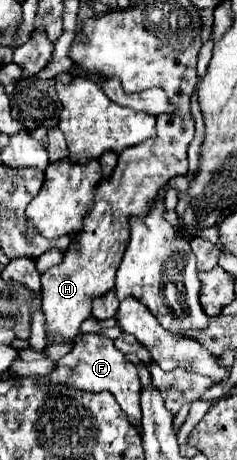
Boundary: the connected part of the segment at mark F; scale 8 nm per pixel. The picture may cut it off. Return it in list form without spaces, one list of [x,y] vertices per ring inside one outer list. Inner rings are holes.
[[[81,334],[75,340],[73,350],[63,356],[59,360],[59,368],[53,374],[43,376],[43,380],[51,380],[51,382],[63,382],[67,386],[75,386],[79,390],[87,390],[87,392],[111,392],[115,396],[115,400],[119,402],[119,406],[123,408],[123,412],[127,414],[129,422],[135,428],[139,426],[139,418],[141,418],[141,410],[139,410],[139,394],[141,394],[141,382],[137,376],[137,368],[129,362],[125,362],[123,352],[119,352],[113,344],[113,340],[99,336],[99,334]]]

